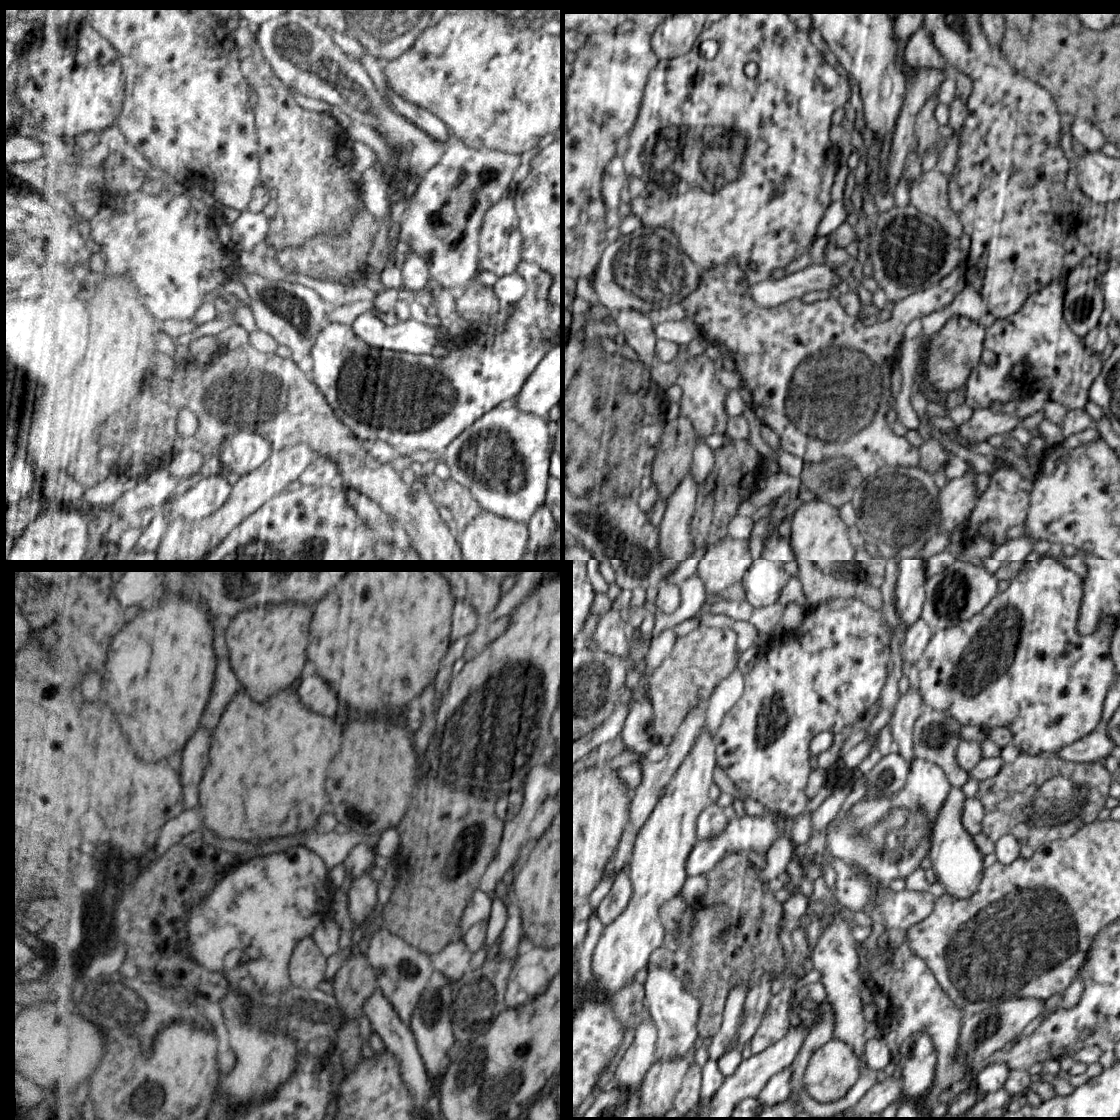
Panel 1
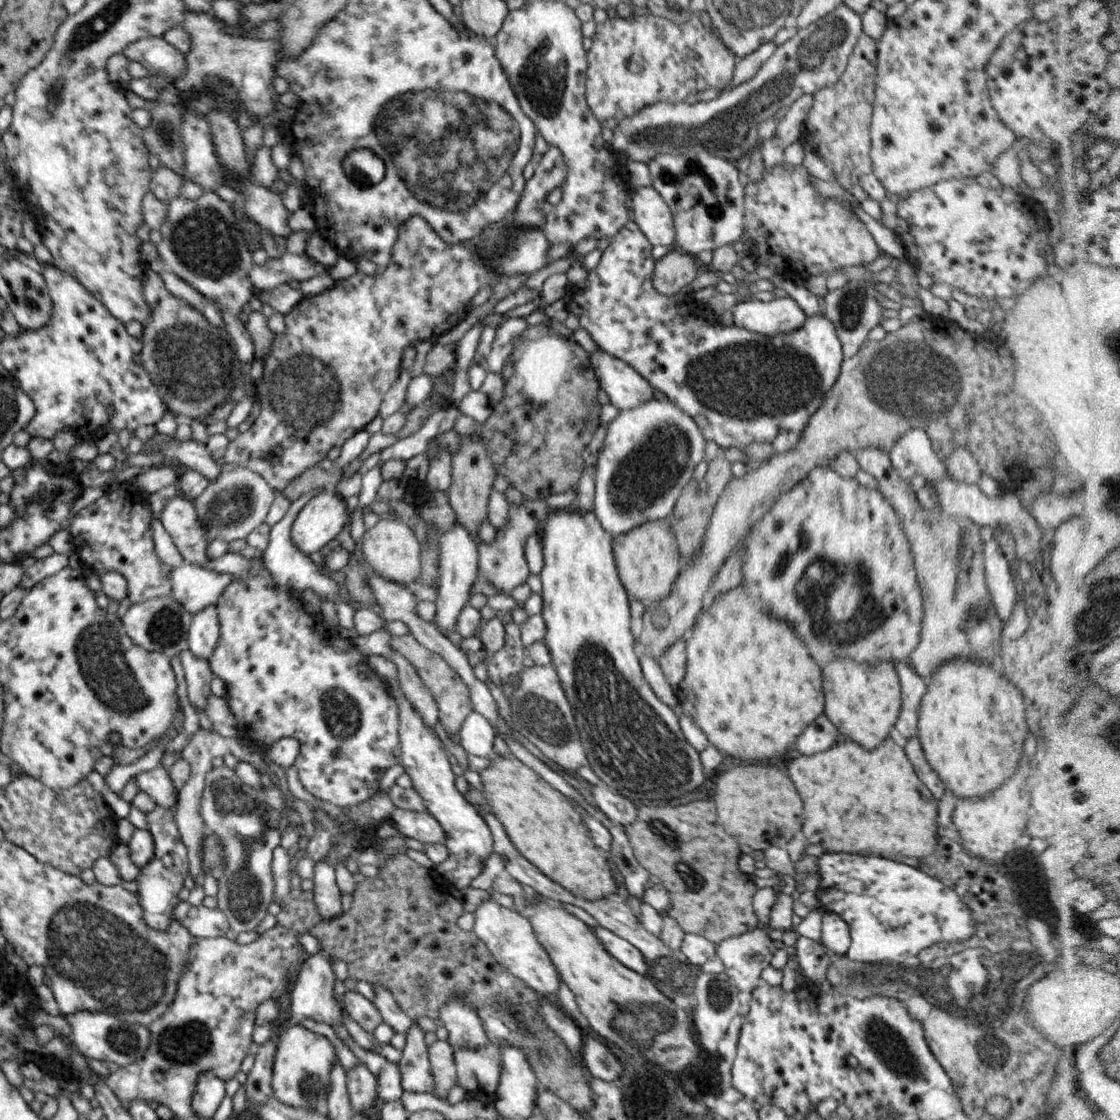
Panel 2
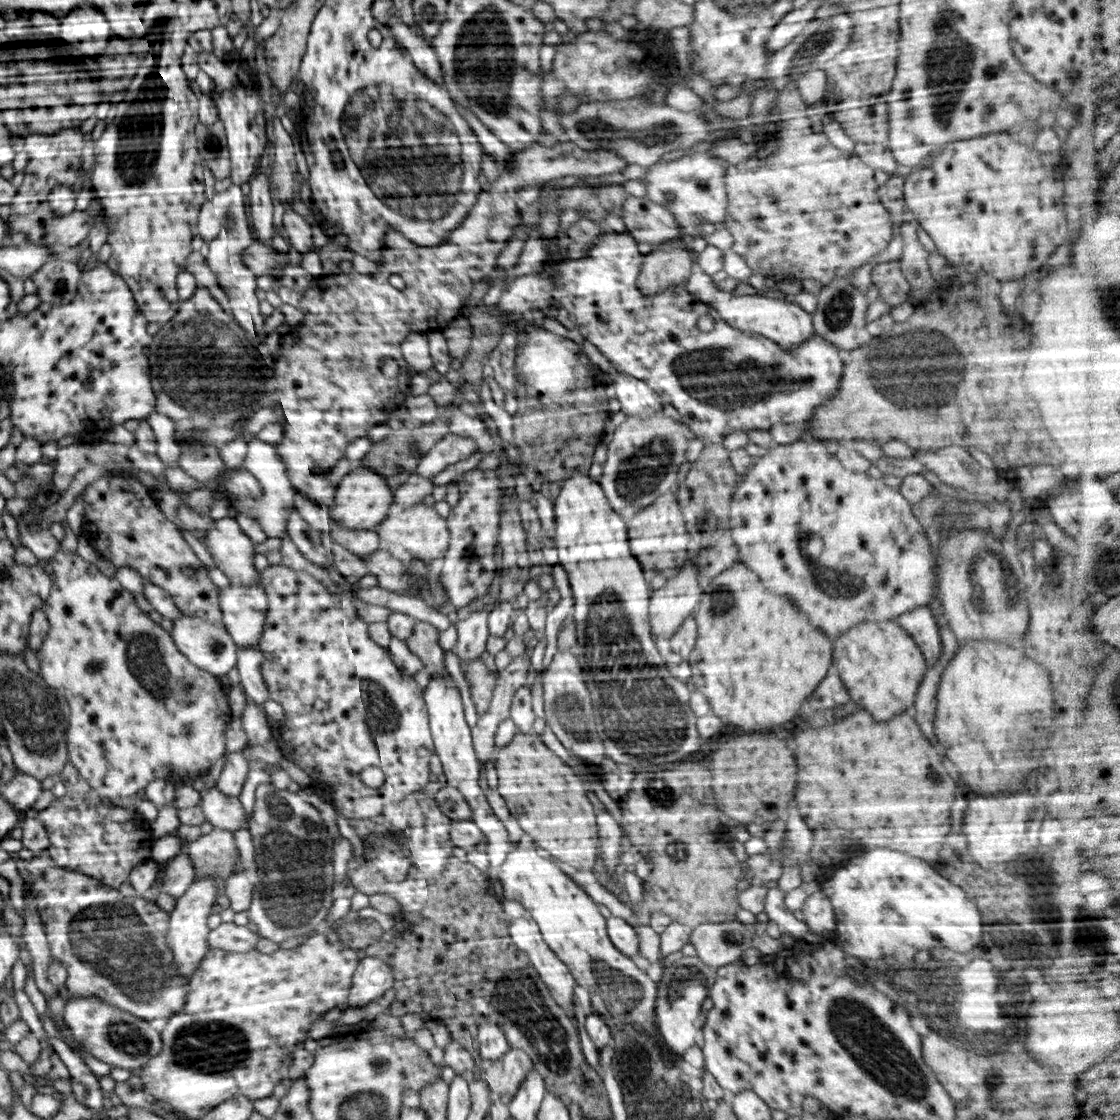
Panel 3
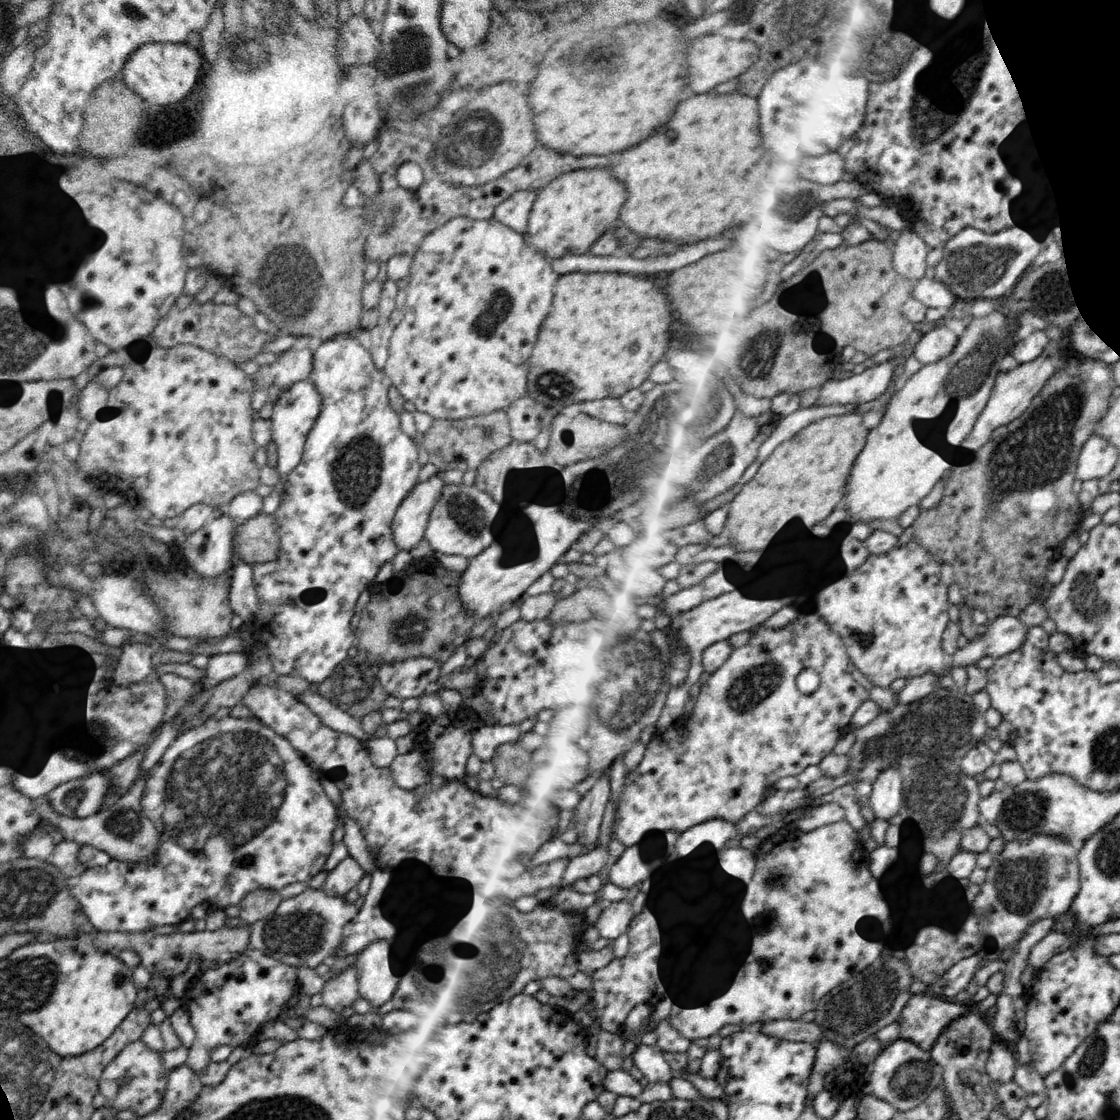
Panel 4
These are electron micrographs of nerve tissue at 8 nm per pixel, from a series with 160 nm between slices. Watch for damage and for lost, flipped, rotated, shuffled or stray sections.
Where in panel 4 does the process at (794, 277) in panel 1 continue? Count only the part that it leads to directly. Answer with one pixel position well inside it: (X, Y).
(378, 971)

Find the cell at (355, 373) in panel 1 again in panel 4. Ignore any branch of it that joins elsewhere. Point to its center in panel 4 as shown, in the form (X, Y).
(335, 521)

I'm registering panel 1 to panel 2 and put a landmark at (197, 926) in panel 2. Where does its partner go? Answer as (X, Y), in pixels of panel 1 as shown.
(918, 913)

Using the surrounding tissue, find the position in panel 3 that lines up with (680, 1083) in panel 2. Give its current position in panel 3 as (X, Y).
(650, 1061)

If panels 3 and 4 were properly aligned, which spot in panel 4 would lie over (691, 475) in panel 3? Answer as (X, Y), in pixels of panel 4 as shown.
(453, 471)

